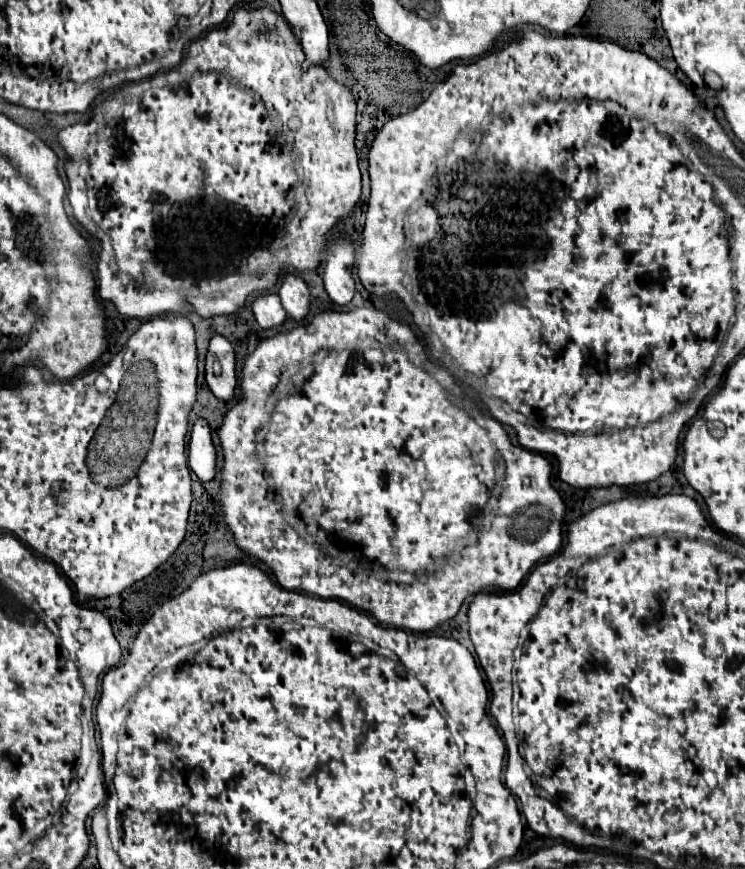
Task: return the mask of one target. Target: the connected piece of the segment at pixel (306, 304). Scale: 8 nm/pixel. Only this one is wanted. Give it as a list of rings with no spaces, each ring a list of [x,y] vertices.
[[[286,276],[278,288],[278,296],[282,300],[284,310],[288,316],[292,316],[296,322],[304,320],[310,310],[310,294],[308,286],[298,276]]]

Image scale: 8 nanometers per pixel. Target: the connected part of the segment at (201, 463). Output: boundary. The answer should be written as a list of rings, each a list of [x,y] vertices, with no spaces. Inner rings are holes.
[[[198,418],[190,436],[190,468],[202,482],[210,482],[216,476],[216,446],[212,444],[212,432],[204,418]]]

